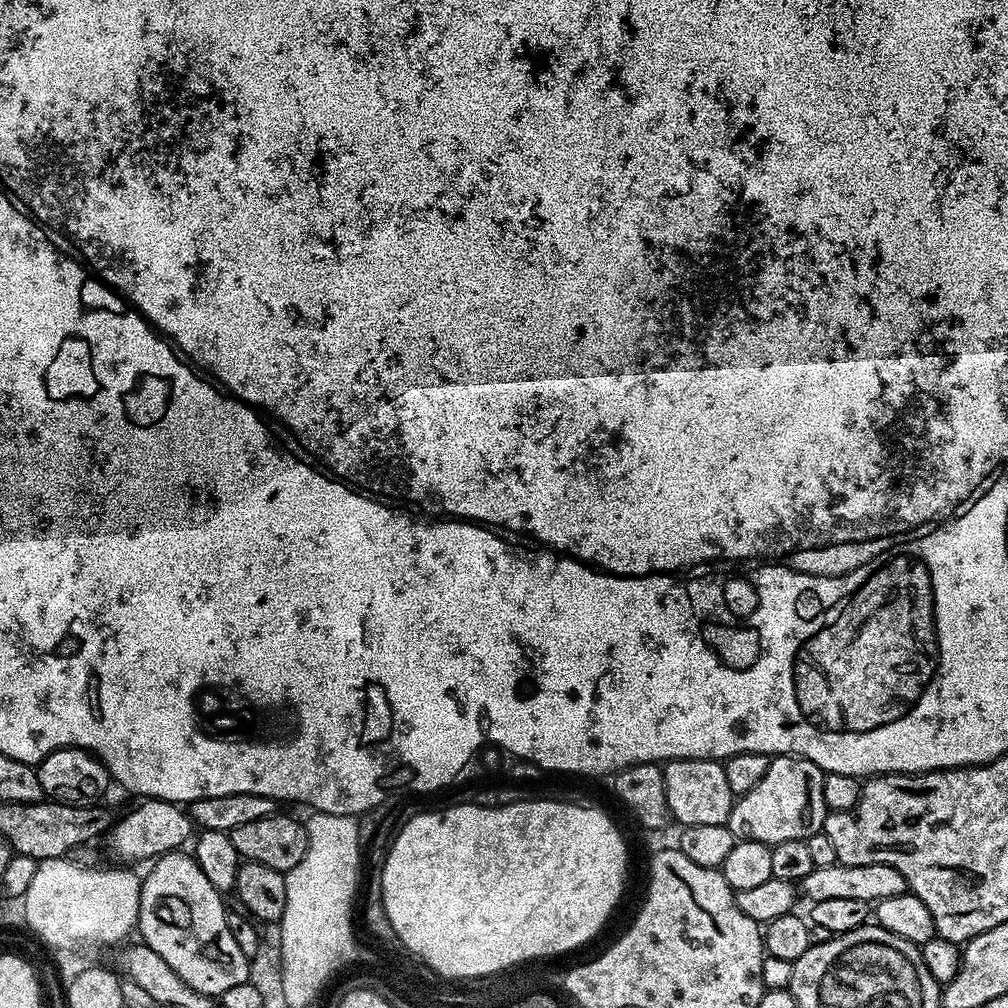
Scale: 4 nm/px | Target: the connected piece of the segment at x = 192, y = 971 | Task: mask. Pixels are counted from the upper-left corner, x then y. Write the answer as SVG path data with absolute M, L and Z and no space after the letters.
M182 850L157 857L152 870L141 881L136 927L141 941L165 958L188 986L213 998L251 979L251 959L242 953L230 934L223 900L223 895L207 881L195 857Z

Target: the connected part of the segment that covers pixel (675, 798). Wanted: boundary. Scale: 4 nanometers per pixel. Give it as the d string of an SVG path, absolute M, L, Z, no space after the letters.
M670 760L663 765L668 814L677 825L718 826L727 824L734 797L726 783L726 770L718 760Z

